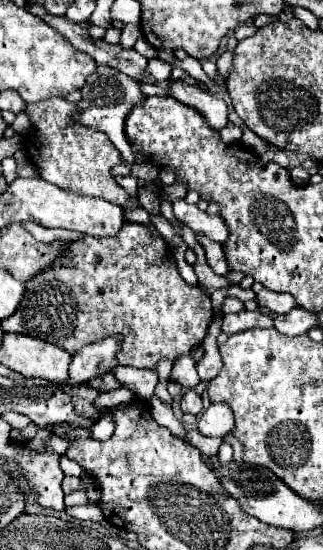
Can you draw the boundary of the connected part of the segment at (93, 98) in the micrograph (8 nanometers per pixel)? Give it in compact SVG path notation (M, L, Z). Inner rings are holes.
M99 65L95 69L95 73L91 73L87 77L87 83L81 89L81 93L83 93L83 99L79 101L77 121L81 121L87 127L93 127L93 129L99 129L99 131L107 133L111 143L117 149L121 149L123 159L131 165L133 163L131 161L133 159L133 151L131 151L131 143L125 137L125 117L129 115L129 109L133 109L135 105L141 105L145 101L145 95L141 91L141 83L131 79L131 77L127 77L125 73L109 67L109 65Z

